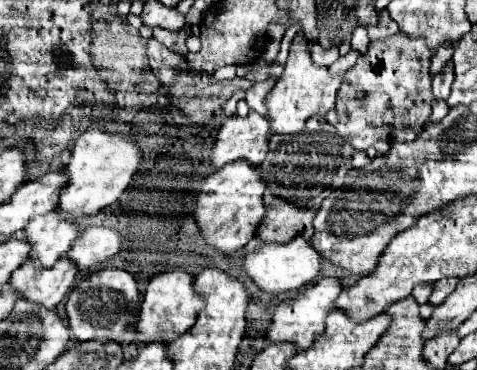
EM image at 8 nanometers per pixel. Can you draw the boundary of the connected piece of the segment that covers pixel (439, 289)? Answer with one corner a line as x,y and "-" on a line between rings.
443,278
438,281
449,284
434,284
434,292
432,292
432,296
430,296
430,302
432,302
432,304
442,304
442,300
446,300
446,296
450,296
450,292
456,288
456,284
459,283
460,279

